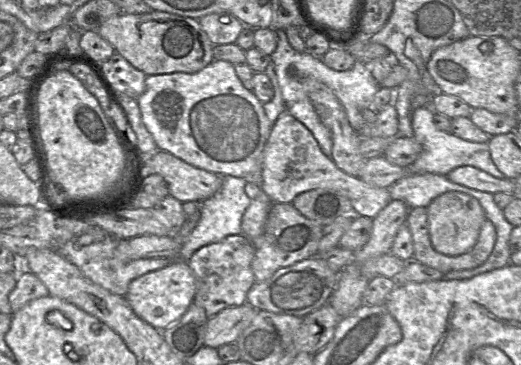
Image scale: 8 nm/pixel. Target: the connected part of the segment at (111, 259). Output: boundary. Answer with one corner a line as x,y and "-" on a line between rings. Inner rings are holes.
110,237
104,241
89,245
80,245
77,242
67,242
57,252
68,261
76,265
80,271
95,284
102,286
113,294
125,297
130,282
146,273
166,267
172,262
167,258
144,258
130,262
118,261
115,257
115,249
118,242
124,239

